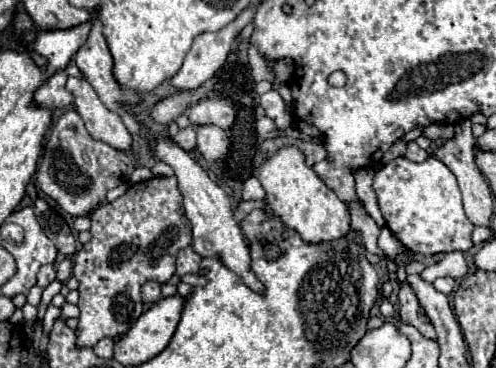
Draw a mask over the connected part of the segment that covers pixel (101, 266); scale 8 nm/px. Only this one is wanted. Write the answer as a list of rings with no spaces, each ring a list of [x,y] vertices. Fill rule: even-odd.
[[[153,177],[149,181],[143,181],[143,183],[137,183],[137,185],[131,185],[129,191],[125,195],[121,195],[117,201],[113,203],[105,203],[105,205],[99,205],[93,213],[91,213],[91,241],[85,243],[81,247],[81,251],[77,253],[77,257],[73,257],[73,275],[77,277],[77,281],[81,283],[79,285],[79,309],[81,309],[81,315],[79,315],[79,327],[77,327],[77,345],[79,347],[93,347],[97,341],[101,341],[103,337],[119,337],[123,333],[129,331],[129,327],[141,317],[143,313],[143,301],[141,301],[141,285],[145,281],[161,281],[159,277],[165,277],[165,283],[175,275],[175,257],[181,249],[185,249],[187,245],[191,245],[191,225],[189,225],[189,219],[185,217],[185,209],[181,205],[181,191],[177,189],[177,177]]]

